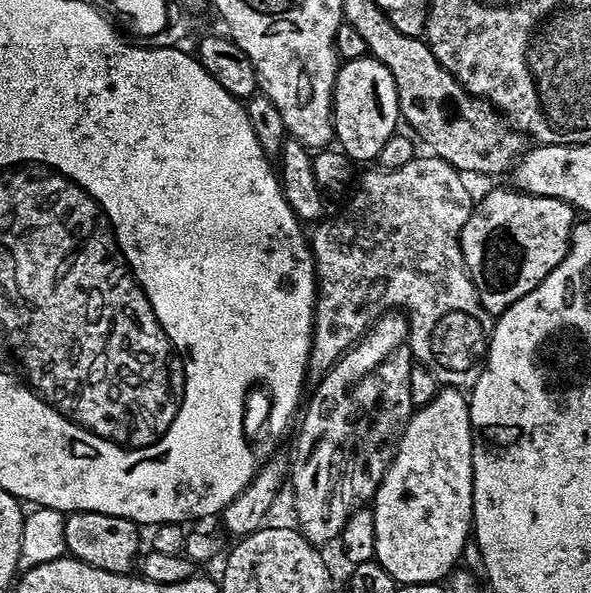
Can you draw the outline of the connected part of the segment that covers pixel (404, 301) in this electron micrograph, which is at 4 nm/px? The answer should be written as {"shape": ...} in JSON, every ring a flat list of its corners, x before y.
{"shape":[[434,154,416,155,405,166,367,172,358,177,351,201,332,220,320,219,309,236,315,255,315,321,311,331,311,349,306,379,320,384,324,374,336,364,348,348,355,347,380,320,394,308,407,311,406,343,418,363,434,374,440,385,470,390,481,378,483,363,495,328,492,313,481,306,477,290,465,266,461,250,461,230,471,217,473,196,464,177,449,162]]}

